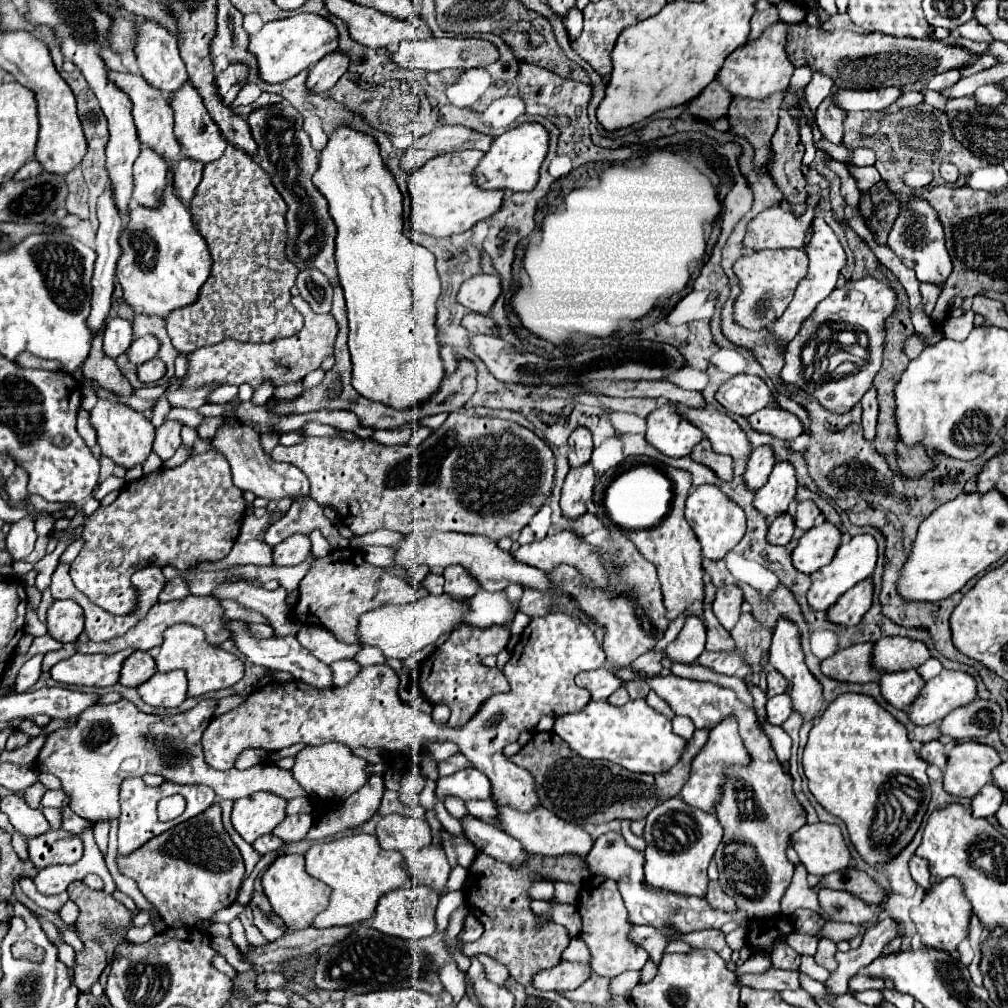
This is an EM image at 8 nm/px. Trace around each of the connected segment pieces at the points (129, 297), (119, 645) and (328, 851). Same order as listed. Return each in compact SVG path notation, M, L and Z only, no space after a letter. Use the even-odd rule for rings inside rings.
M172 168L168 170L168 184L158 208L138 206L128 212L128 226L120 234L120 248L122 256L118 258L116 278L124 288L124 300L134 310L166 318L170 310L198 298L200 286L210 276L212 256L192 222L190 204L184 204L174 194Z
M188 596L184 600L176 600L176 602L158 602L156 606L152 606L152 610L148 612L146 618L142 618L136 626L132 626L124 636L108 640L108 642L88 642L82 644L82 654L112 654L112 652L120 652L124 648L134 648L134 650L152 650L156 646L162 644L162 634L168 626L176 624L176 622L188 622L194 624L198 628L202 628L206 632L206 638L212 644L222 644L224 640L230 638L230 630L226 628L226 620L224 620L224 608L220 604L220 598L216 596Z
M364 832L314 844L306 852L306 870L310 876L322 880L332 888L328 908L314 920L316 928L348 926L372 918L380 896L398 890L410 880L410 872L406 870L406 856L396 850L380 848L376 836Z

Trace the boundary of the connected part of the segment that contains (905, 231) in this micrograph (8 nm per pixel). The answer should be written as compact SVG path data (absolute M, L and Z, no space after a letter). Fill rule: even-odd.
M910 194L908 202L900 206L898 216L892 224L890 236L888 236L888 246L892 252L910 268L916 272L916 278L920 282L934 282L942 286L952 272L952 260L948 256L948 250L944 246L944 228L938 220L938 212L930 206L926 198Z

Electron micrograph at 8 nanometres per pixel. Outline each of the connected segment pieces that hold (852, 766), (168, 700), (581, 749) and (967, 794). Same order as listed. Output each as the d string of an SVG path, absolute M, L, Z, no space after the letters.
M846 692L832 700L810 730L802 764L810 782L810 792L830 814L836 814L846 822L852 844L868 864L888 862L892 854L898 854L902 846L914 838L930 802L926 762L914 752L906 726L884 710L872 696Z
M184 670L158 672L148 682L138 686L138 692L144 702L152 706L174 708L188 698L188 678Z
M644 698L630 700L624 706L614 706L608 700L592 700L586 710L558 716L554 732L582 758L612 760L632 772L658 774L680 762L688 740L672 732L672 720L650 708Z
M974 740L956 744L948 754L948 766L944 770L946 792L960 798L974 798L982 786L992 782L992 770L1000 762L992 746Z

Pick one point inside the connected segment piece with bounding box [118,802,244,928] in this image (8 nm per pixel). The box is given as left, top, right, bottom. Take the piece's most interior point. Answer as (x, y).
(189, 872)

